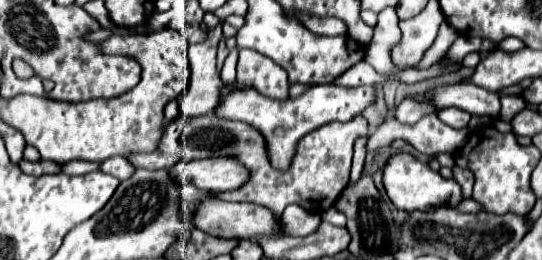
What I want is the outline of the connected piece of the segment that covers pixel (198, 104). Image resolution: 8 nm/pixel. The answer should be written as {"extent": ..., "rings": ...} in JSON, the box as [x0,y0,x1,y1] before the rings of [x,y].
{"extent":[180,23,222,117],"rings":[[[218,23],[204,43],[190,45],[192,79],[180,97],[180,111],[186,117],[206,115],[218,105],[222,95],[222,81],[217,69],[217,47],[222,39],[222,23]]]}

